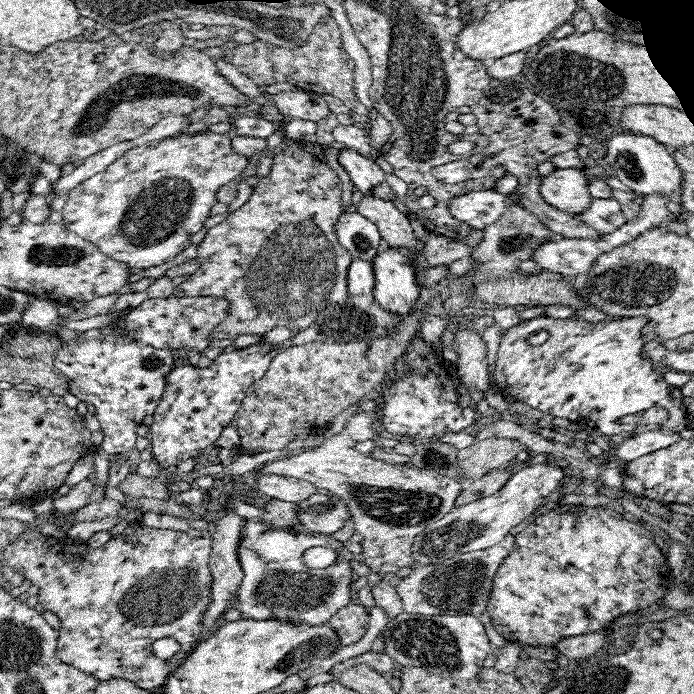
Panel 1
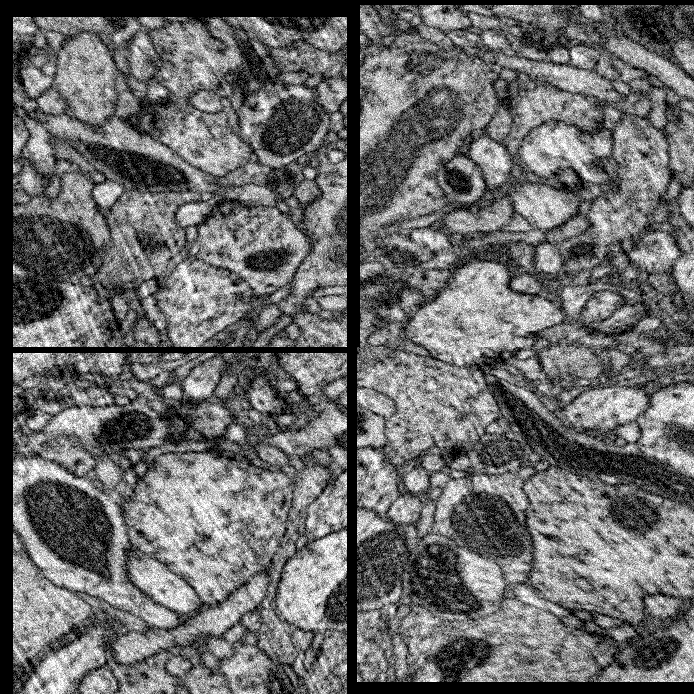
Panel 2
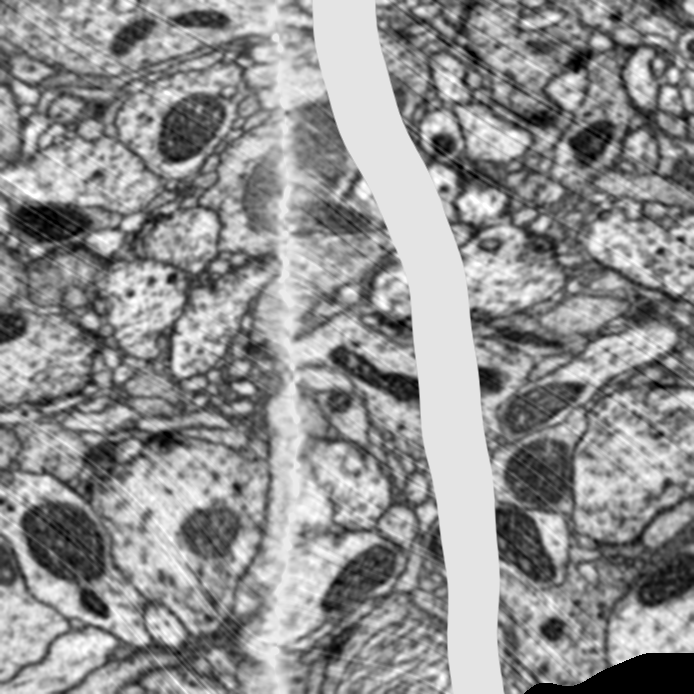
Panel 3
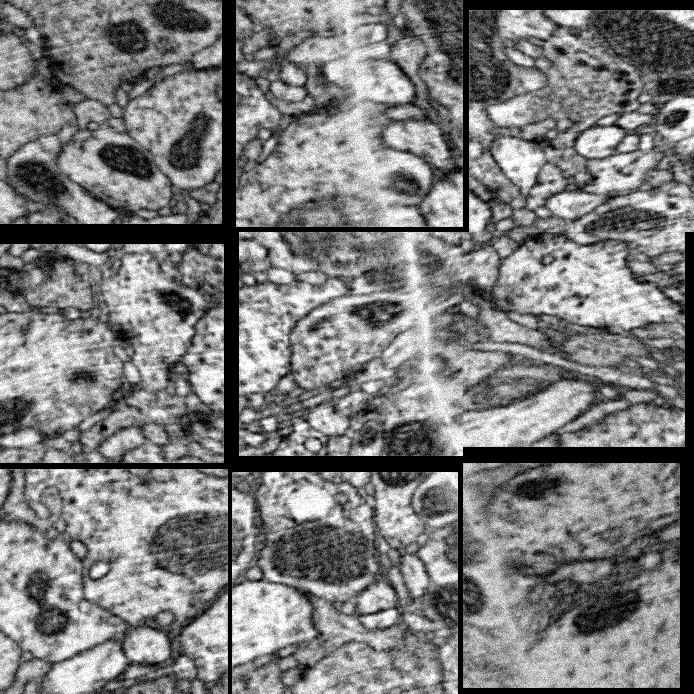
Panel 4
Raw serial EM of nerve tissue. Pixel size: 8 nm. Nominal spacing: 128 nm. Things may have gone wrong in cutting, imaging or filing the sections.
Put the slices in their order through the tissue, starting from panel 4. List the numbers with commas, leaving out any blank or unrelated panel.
4, 1, 3, 2

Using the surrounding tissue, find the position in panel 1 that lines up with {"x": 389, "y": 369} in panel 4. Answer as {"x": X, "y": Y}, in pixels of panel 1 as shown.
{"x": 359, "y": 437}

